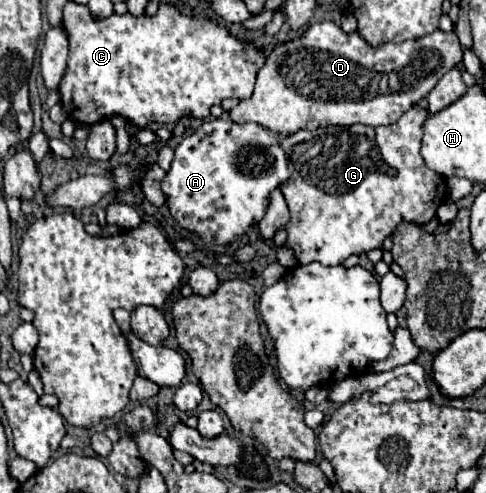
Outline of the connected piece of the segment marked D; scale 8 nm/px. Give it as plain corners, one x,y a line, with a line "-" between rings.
317,22
317,24
311,24
309,30
307,30
301,38
291,40
291,42
287,42
287,44
279,44
279,46
275,46
275,48
267,54
265,64
263,64
263,66
259,68
259,72
257,72
257,84
255,84
253,94
251,94
249,98
241,100
235,108
231,108
229,116
231,116
233,122
257,122
257,124
265,126
267,130
277,132
277,134
285,134
285,136
287,136
287,134
295,134
297,130
303,130
303,128
305,128
305,130
317,130
319,126
353,126
353,124
367,124
367,126
377,128
377,126
385,126
385,124
397,122
397,120
401,118
403,112
407,112
407,110
409,110
411,106
415,106
421,98
425,98
425,96
431,92
431,88
435,88
435,84
441,80
441,76
443,76
445,72
449,72
451,68
455,68
461,60
463,60
463,50
461,50
459,40
457,40
457,36
455,36
453,32
435,30
435,32
427,34
427,36
417,38
417,40
407,40
407,42
401,42
401,44
391,44
391,42
389,42
389,44
383,44
381,48
371,48
357,32
345,34
345,32
341,32
341,28
339,28
337,24
333,24
333,22

